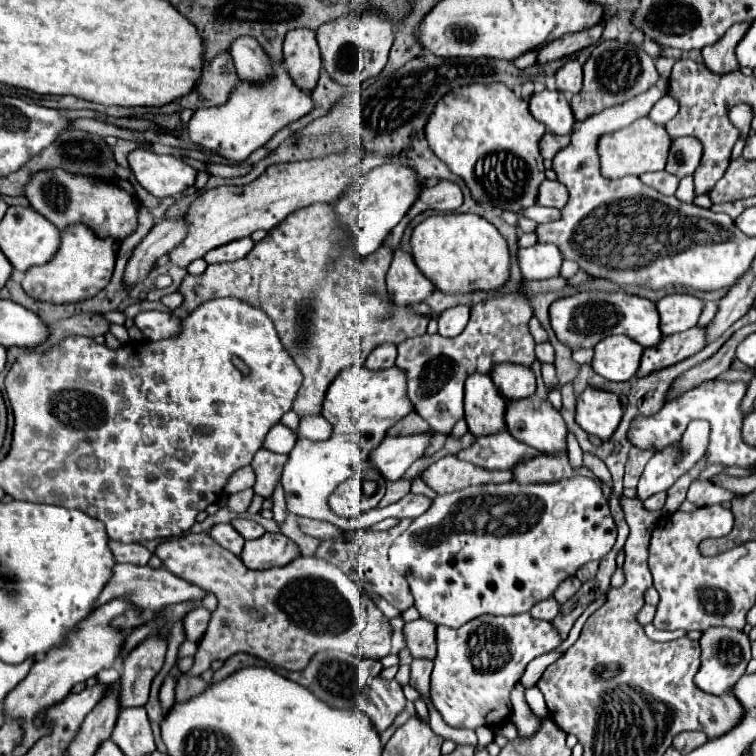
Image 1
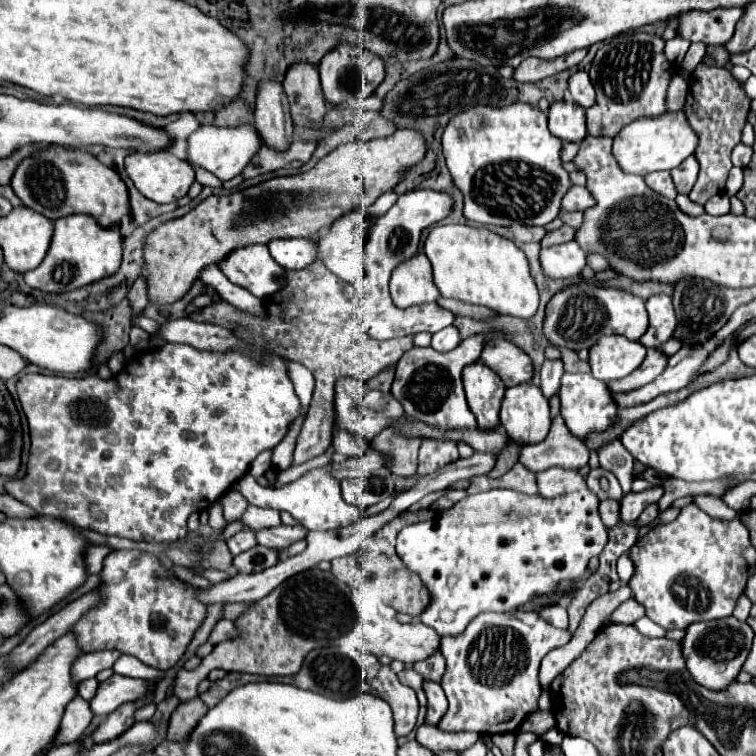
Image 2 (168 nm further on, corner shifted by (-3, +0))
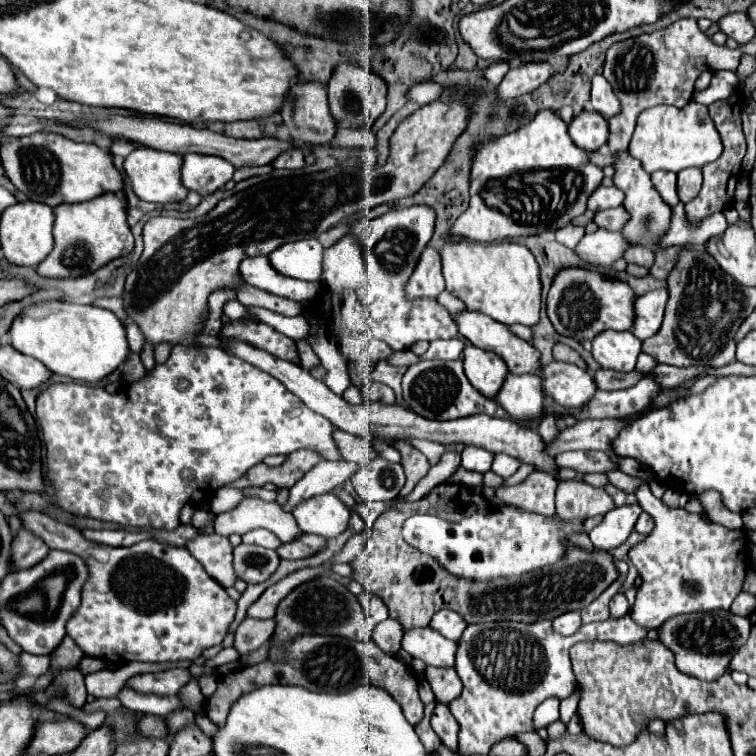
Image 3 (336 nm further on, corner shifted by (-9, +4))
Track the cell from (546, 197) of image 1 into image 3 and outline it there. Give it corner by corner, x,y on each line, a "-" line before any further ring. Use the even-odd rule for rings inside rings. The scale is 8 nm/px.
600,186
590,198
588,198
588,208
592,212
600,212
600,210
608,210
608,208
616,208
622,206
624,202
624,192
616,186

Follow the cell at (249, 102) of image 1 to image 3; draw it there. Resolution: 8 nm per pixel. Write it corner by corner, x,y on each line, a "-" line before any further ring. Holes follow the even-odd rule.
186,154
182,164
182,186
186,190
198,190
204,196
220,190
228,180
232,180
234,166
222,158
214,156
200,156
200,154
-
206,178
206,186
198,186
198,180

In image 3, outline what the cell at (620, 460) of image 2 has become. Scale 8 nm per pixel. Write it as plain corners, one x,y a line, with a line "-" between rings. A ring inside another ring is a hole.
640,486
636,498
640,508
654,518
656,526
646,540
630,552
642,578
630,618
638,626
652,630
676,614
708,612
716,608
730,610
730,604
742,590
748,568
744,532
728,530
710,522
706,516
686,512
684,508
668,508
648,486

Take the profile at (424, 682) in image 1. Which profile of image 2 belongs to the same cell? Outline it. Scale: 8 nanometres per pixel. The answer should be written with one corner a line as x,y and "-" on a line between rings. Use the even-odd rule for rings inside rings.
424,680
422,690
426,692
426,698
428,698
426,722
428,724
438,724
438,720
446,712
446,696
444,696
444,690
440,688
440,684
436,684
432,680

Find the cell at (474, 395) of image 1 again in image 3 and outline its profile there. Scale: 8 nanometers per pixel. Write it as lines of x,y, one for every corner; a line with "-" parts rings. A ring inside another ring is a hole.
466,344
464,372
476,390
488,398
494,398
500,384
504,382
504,376
508,374
508,368
498,354
484,352
472,344

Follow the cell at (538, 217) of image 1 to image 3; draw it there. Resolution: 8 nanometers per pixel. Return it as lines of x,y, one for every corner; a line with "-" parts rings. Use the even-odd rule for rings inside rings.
624,206
610,208
610,210
604,210
604,212
596,212
596,218
594,218
594,222
600,228
606,228
606,230
622,230
622,226
628,220
630,220
630,214

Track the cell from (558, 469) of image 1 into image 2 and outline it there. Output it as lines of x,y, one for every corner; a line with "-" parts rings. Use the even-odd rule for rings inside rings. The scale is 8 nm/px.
548,468
546,472
538,472
536,484
538,492
546,498
586,488
586,480
576,470
564,470
564,468

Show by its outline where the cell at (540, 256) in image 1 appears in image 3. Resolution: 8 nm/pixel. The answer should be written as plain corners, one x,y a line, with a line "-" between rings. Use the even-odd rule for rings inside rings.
598,228
594,234
586,234
576,246
576,252
592,266
610,266
632,248
632,242
622,236
622,232
608,232

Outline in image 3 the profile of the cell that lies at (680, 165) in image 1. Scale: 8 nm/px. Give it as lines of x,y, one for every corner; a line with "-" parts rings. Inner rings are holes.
688,168
678,174
678,198
680,202
690,202
698,196
702,188
702,170
700,168

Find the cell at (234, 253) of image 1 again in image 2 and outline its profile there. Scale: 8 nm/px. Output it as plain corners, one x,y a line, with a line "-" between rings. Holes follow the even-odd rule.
266,244
236,248
218,262
218,268
230,282
252,290
258,298
266,298
284,286
284,270
274,261

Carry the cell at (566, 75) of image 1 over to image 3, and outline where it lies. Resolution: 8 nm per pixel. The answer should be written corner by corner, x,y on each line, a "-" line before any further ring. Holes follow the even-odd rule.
596,74
592,78
592,100
590,100
590,104
606,120
620,112
620,100
616,98
616,94
614,94
612,86
608,84
608,80
600,74

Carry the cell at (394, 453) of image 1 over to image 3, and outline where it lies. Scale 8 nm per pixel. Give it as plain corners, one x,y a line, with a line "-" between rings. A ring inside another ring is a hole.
322,460
322,462
318,462
304,478
300,478
290,488
288,502
282,506
282,510
292,512
296,508
296,504
300,504
300,502
304,502
308,498
330,492
332,488
336,488
344,480
348,480
356,470
358,470
358,464
346,462
346,460
340,460
340,462

